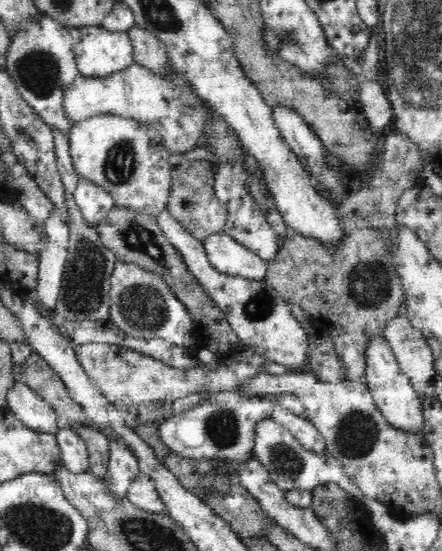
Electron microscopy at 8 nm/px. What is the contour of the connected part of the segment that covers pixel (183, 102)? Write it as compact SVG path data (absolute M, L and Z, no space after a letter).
M137 63L130 64L125 71L106 78L86 78L82 75L66 87L63 108L67 116L78 123L94 115L117 115L126 119L136 119L147 123L159 131L163 137L164 147L171 154L187 152L198 146L198 141L205 131L209 111L206 101L201 99L188 82L186 74L176 70L169 63L171 71L166 76L158 76Z

